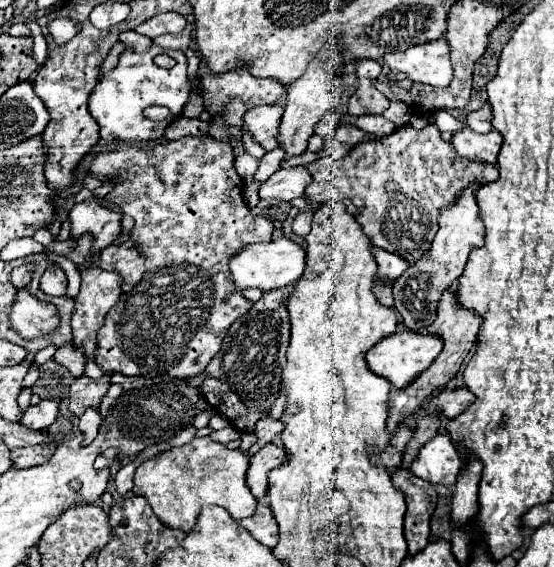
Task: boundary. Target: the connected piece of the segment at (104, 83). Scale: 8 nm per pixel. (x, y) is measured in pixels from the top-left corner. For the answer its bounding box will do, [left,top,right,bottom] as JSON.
[89,45,189,143]

